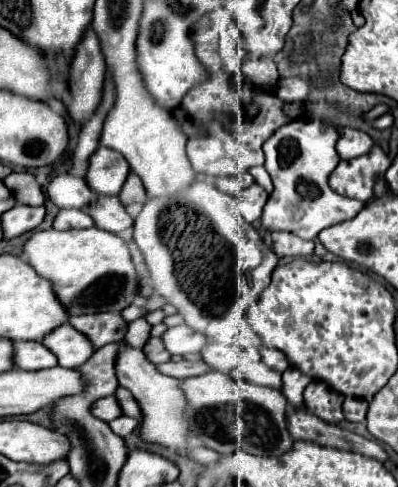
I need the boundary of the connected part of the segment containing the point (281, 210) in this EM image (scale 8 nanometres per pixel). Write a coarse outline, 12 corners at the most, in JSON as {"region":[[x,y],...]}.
{"region":[[308,116],[264,142],[266,230],[300,238],[360,212],[328,186],[338,128]]}

